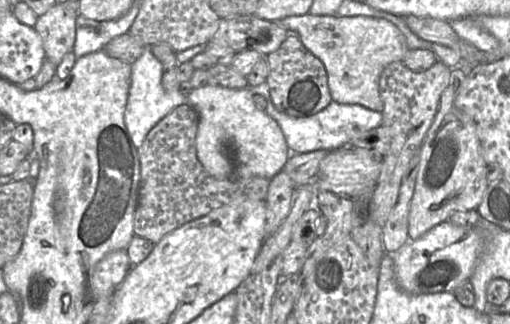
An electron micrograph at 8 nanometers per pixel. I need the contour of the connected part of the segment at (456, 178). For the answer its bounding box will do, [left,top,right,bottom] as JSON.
[408,69,488,240]

